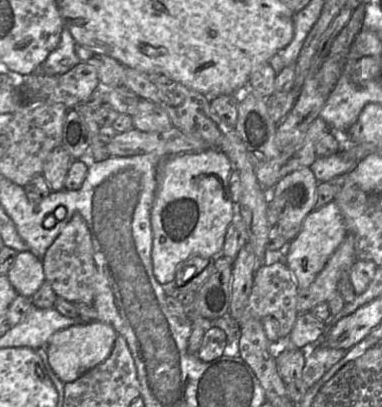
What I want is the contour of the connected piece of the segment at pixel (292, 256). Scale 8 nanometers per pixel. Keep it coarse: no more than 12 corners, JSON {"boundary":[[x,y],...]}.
{"boundary":[[335,201],[312,210],[286,248],[298,290],[347,234]]}

